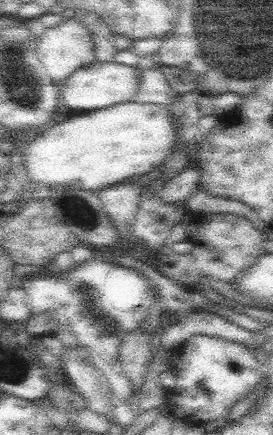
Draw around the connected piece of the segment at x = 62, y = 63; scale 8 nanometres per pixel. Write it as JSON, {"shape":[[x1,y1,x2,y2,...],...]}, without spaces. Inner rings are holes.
{"shape":[[74,17,64,18,67,22,61,22,53,27,47,28,41,37,38,37,36,54,46,69,48,76,59,86,72,76,77,70,91,65,95,61,92,42,92,33,87,26,81,24]]}

